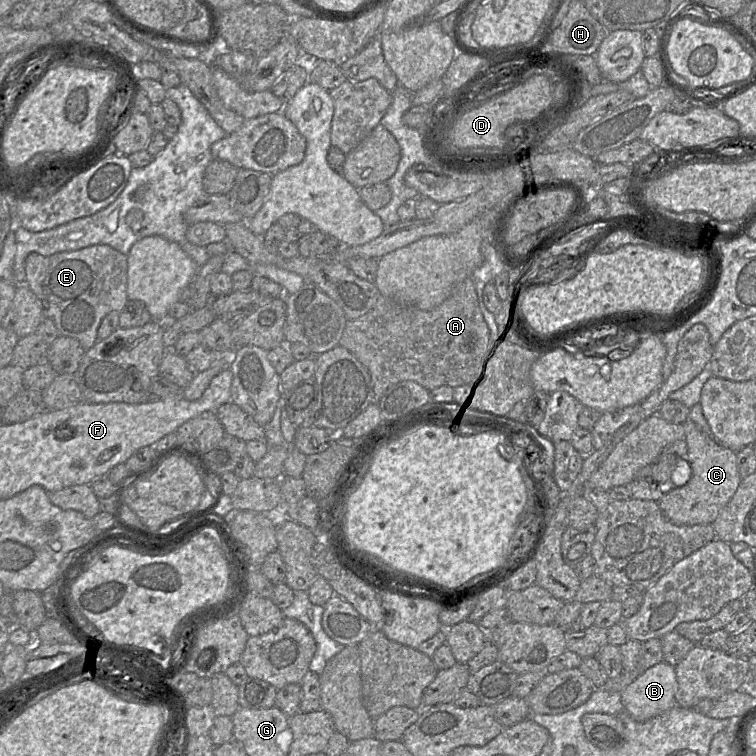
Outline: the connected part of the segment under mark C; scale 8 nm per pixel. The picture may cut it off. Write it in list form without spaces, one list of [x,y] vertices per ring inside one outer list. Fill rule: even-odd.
[[[691,419],[683,424],[691,477],[683,486],[673,487],[666,492],[657,501],[658,506],[663,515],[676,525],[712,524],[741,482],[737,455],[717,442],[712,435],[703,432]]]

